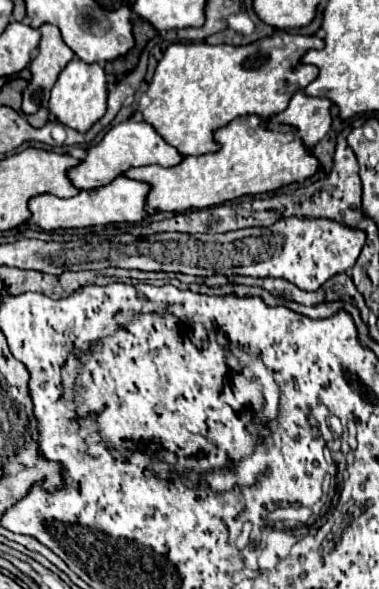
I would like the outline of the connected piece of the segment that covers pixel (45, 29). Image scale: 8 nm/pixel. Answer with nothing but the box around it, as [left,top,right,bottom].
[23,24,75,114]

